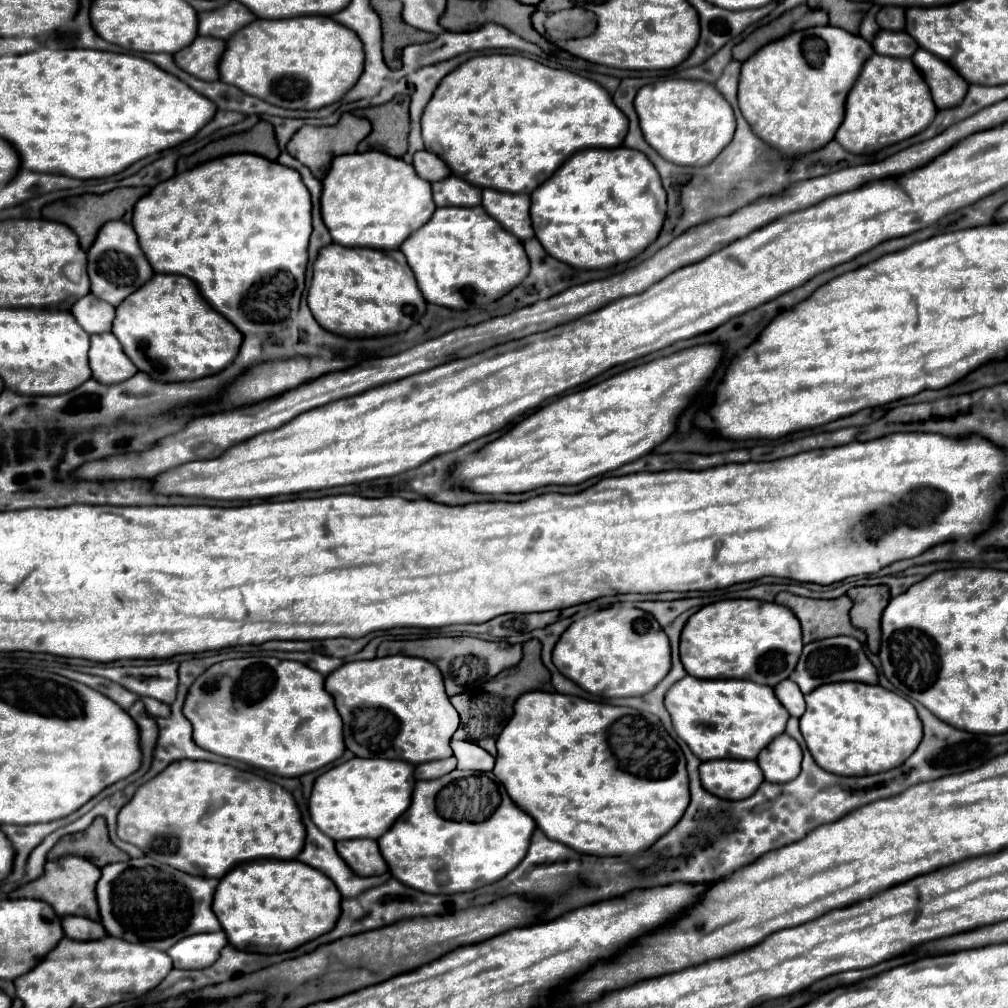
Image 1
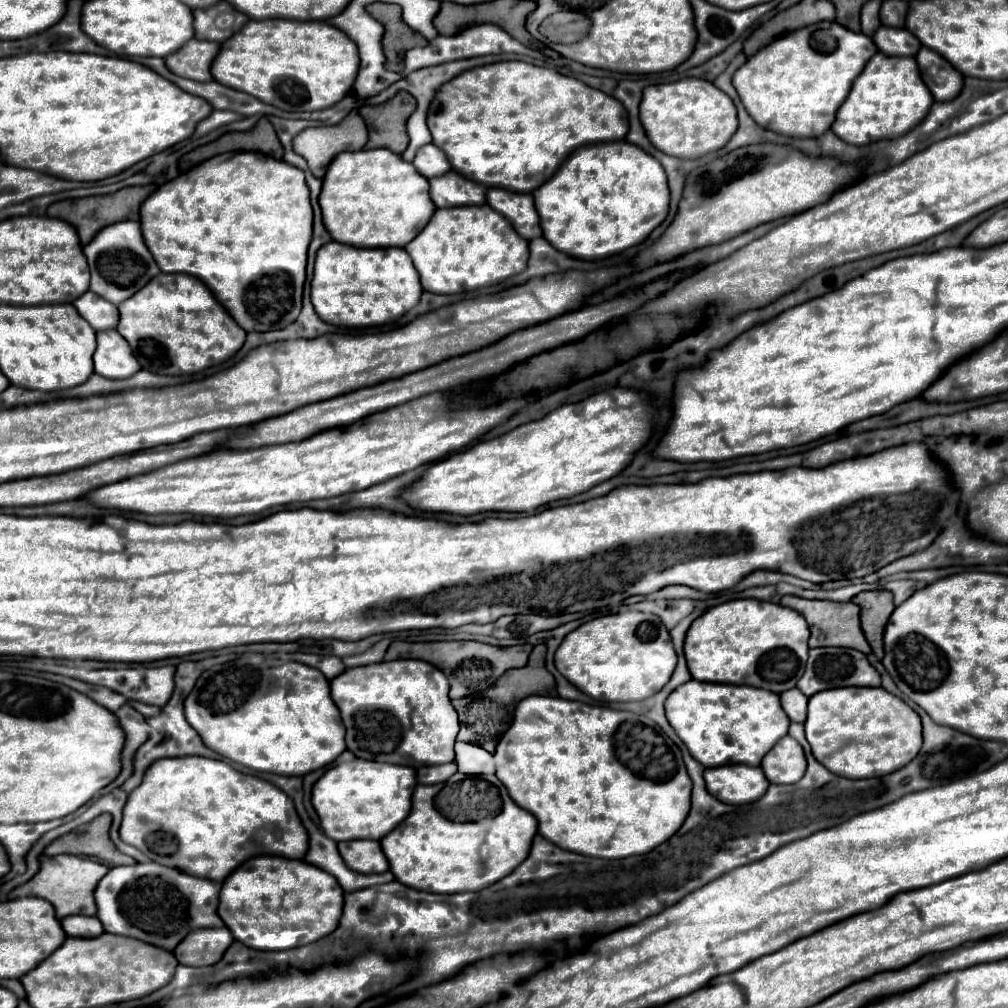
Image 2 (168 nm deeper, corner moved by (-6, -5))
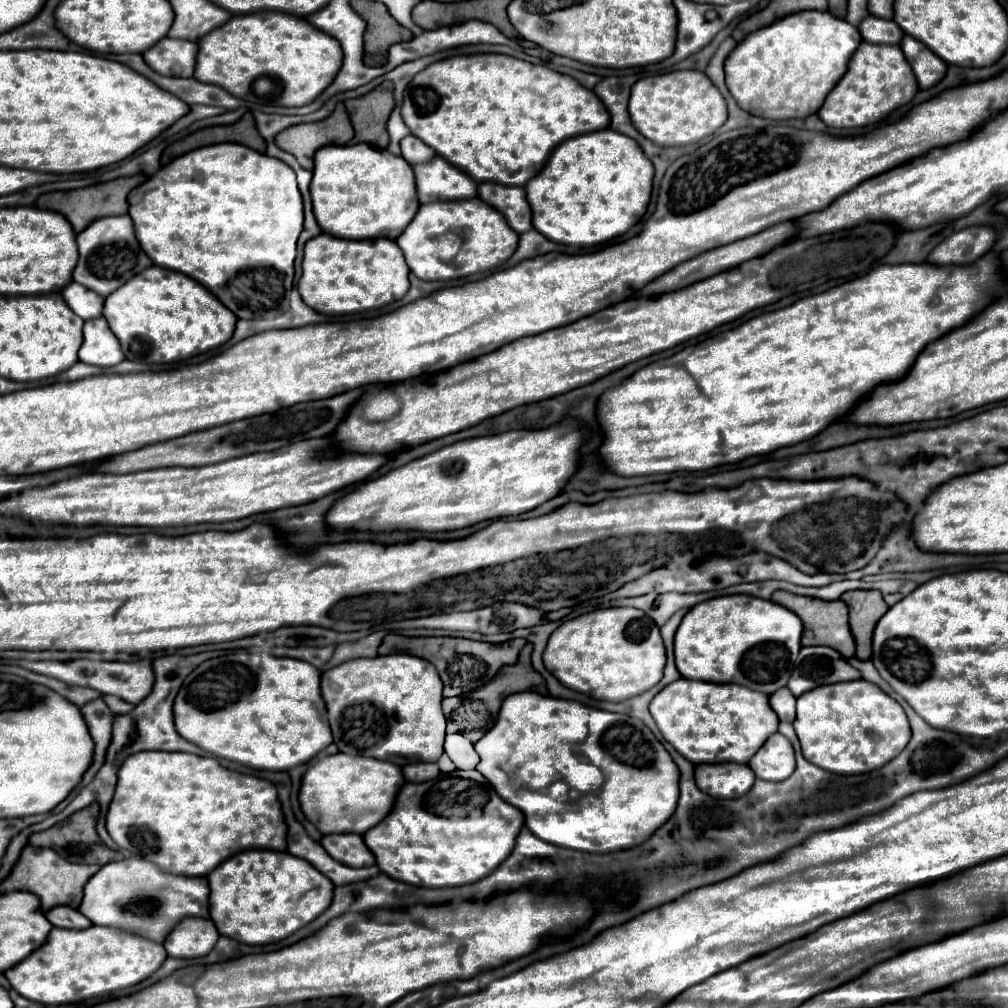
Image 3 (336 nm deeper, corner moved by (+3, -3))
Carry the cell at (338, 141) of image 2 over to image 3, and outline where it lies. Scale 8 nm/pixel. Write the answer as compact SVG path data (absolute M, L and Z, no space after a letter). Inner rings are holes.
M339 103L327 119L287 127L275 137L275 143L279 149L295 155L303 169L311 171L313 155L317 149L325 145L345 145L351 139L353 139L353 127L349 115L345 113L343 103Z

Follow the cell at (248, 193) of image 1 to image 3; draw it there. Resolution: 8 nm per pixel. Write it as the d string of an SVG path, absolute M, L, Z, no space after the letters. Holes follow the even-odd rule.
M239 143L193 149L161 167L129 193L129 215L139 243L153 263L193 277L239 319L269 319L289 309L295 245L303 229L303 205L295 171L283 161Z

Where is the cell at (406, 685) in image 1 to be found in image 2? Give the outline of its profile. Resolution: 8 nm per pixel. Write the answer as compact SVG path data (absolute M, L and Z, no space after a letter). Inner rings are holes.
M418 659L352 667L330 681L332 699L346 725L346 745L360 759L396 765L440 765L454 761L458 715L448 699L446 675Z

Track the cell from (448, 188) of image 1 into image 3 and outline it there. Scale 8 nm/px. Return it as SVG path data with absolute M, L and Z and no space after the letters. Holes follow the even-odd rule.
M439 155L425 165L415 165L413 173L421 203L477 197L477 183Z

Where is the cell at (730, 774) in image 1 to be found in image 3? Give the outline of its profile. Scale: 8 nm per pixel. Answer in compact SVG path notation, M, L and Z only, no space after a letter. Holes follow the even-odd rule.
M699 763L695 765L695 783L703 793L717 799L745 795L755 781L755 773L743 763Z

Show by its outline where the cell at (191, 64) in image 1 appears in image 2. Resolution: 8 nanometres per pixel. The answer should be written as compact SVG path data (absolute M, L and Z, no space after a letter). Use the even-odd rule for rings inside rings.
M190 39L180 51L166 57L166 65L176 75L194 81L210 81L214 79L210 73L212 61L220 51L220 43L206 43L198 39Z

